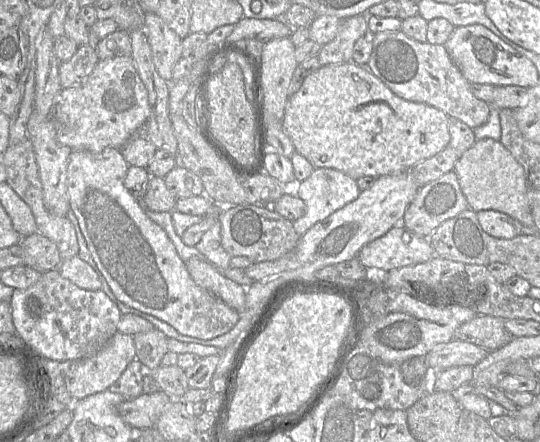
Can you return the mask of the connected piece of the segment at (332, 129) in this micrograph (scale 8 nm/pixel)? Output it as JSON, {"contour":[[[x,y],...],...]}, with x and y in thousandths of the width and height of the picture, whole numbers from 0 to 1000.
{"contour":[[[654,140],[594,149],[589,158],[572,167],[559,186],[554,204],[535,219],[522,276],[524,296],[537,312],[546,344],[563,353],[583,380],[615,380],[631,387],[639,396],[661,407],[674,398],[700,403],[713,396],[739,394],[759,387],[770,371],[807,351],[831,328],[831,265],[817,249],[796,238],[750,226],[731,215],[702,176],[687,165],[678,149],[667,149]]]}

